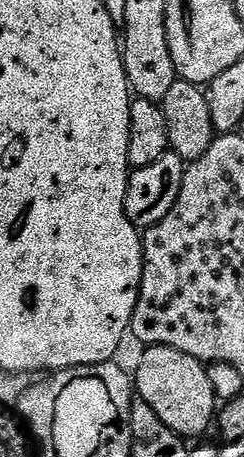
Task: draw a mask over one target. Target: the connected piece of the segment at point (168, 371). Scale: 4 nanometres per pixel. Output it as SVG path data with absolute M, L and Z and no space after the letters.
M155 344L145 349L142 365L136 371L136 388L145 403L177 436L202 436L215 423L220 399L214 392L207 365L184 354L179 348Z

